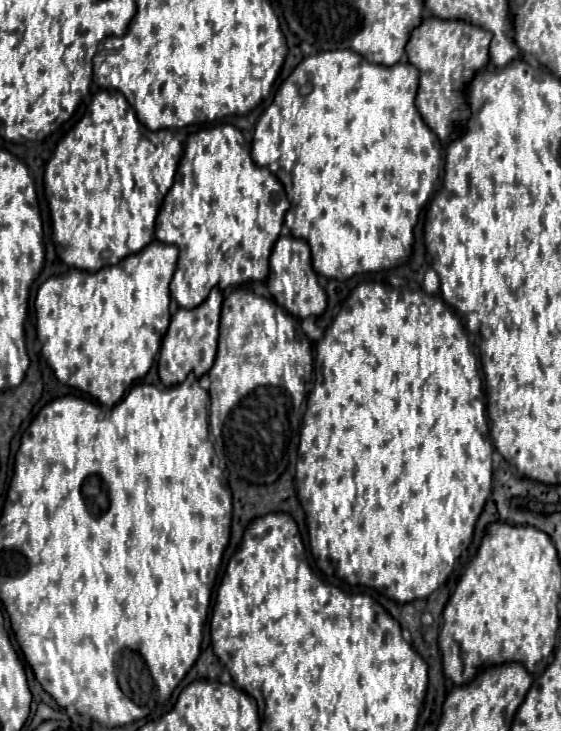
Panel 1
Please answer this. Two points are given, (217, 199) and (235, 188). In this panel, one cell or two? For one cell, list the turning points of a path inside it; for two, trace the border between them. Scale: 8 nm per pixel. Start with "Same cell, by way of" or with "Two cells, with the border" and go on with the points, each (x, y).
Same cell, by way of (226, 202)

